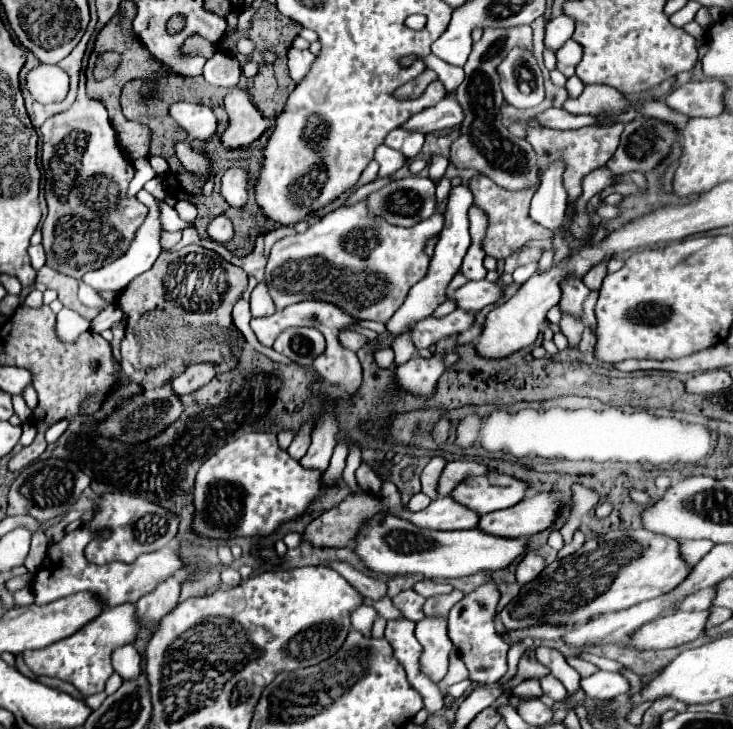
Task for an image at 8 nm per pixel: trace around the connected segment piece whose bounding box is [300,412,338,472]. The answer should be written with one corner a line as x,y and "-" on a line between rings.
324,412
320,424
312,432
312,444
306,456
300,460
300,464
308,470
326,472
332,458
332,448
336,446
336,434
338,434
338,424
334,416
330,412

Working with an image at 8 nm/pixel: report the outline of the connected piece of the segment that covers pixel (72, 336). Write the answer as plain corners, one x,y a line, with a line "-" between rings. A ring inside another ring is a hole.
60,310
56,314
56,336
62,342
74,342
86,330
90,330
90,320
82,318
78,312

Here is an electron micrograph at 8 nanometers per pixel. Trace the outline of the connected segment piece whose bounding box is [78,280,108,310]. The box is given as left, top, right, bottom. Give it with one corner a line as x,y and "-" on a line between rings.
82,280
78,282
78,300
82,302
82,304
86,304
86,306
94,306
94,308
100,308
100,310
104,310
108,304
94,292
94,288
90,288
88,284
84,284

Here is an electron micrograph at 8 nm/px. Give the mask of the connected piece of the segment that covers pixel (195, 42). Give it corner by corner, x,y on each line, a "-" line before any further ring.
195,35
188,38
189,55
203,55
210,59
216,53
216,46
208,40

